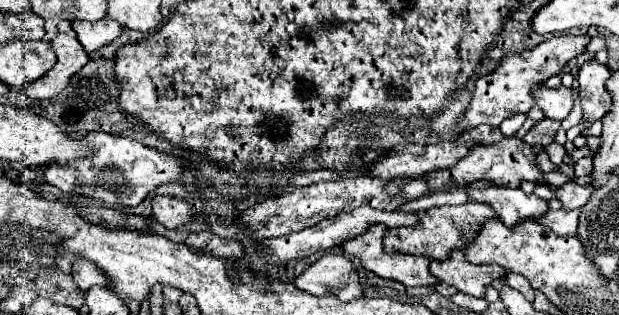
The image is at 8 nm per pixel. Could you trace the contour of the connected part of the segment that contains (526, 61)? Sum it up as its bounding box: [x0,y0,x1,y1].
[456,36,590,132]

